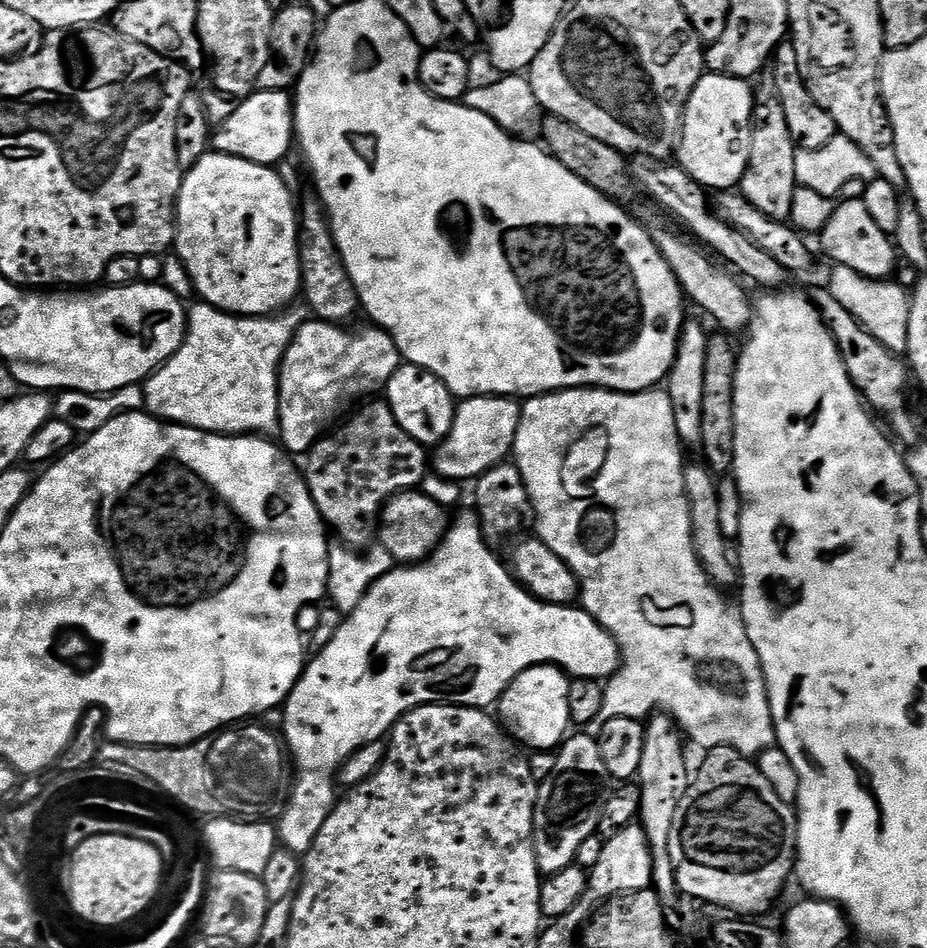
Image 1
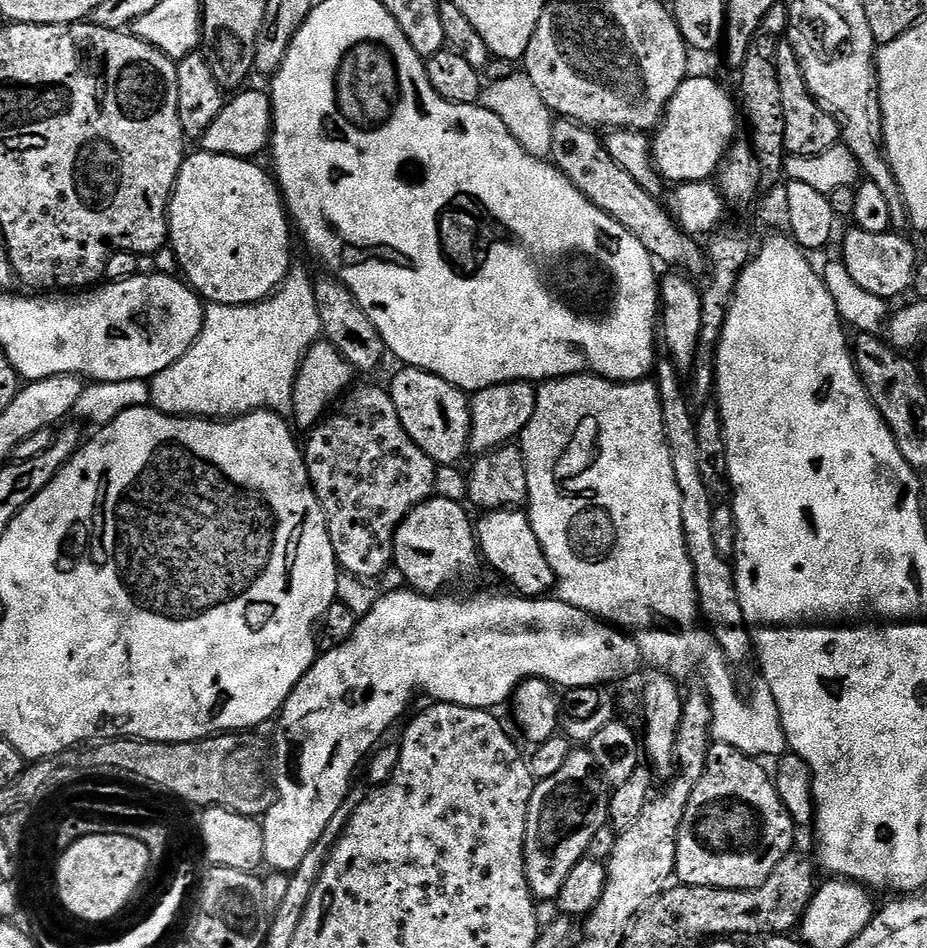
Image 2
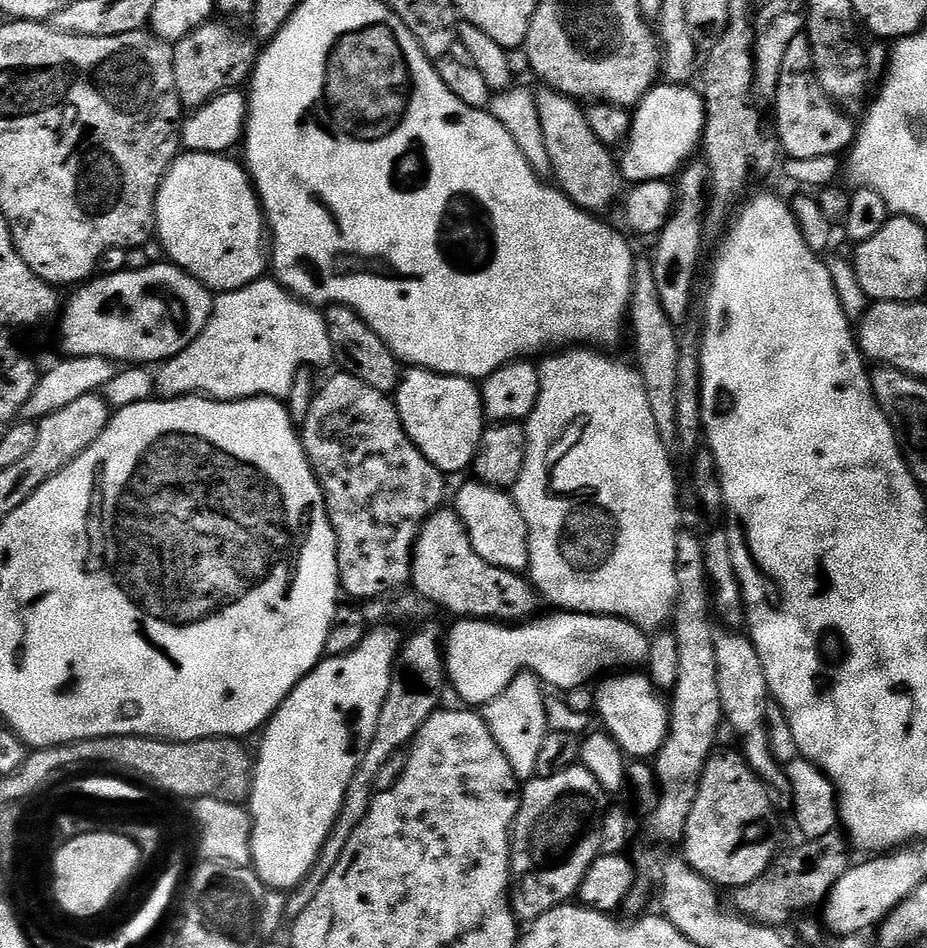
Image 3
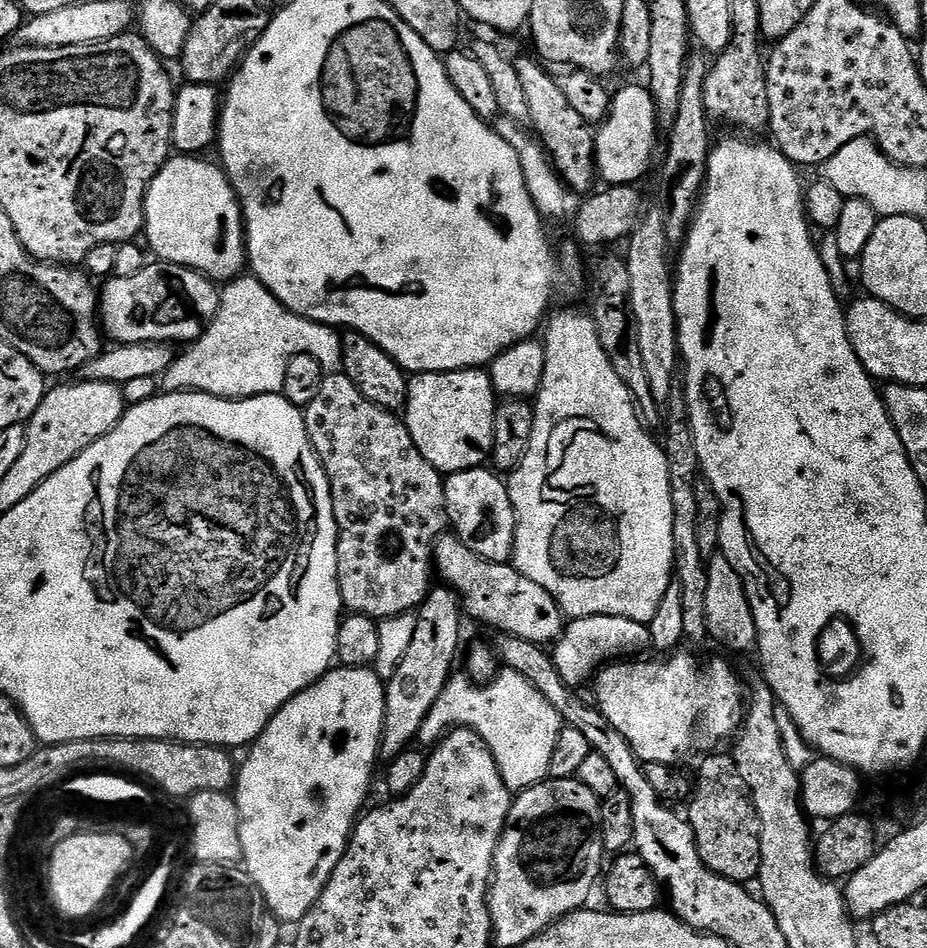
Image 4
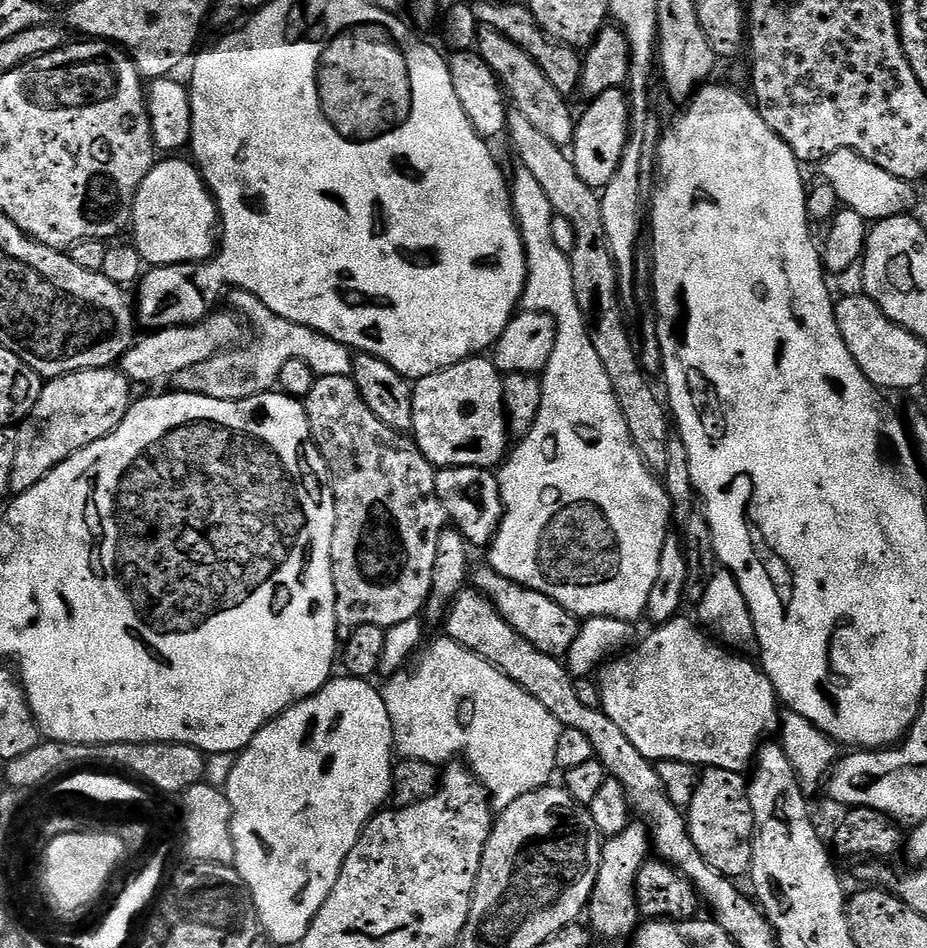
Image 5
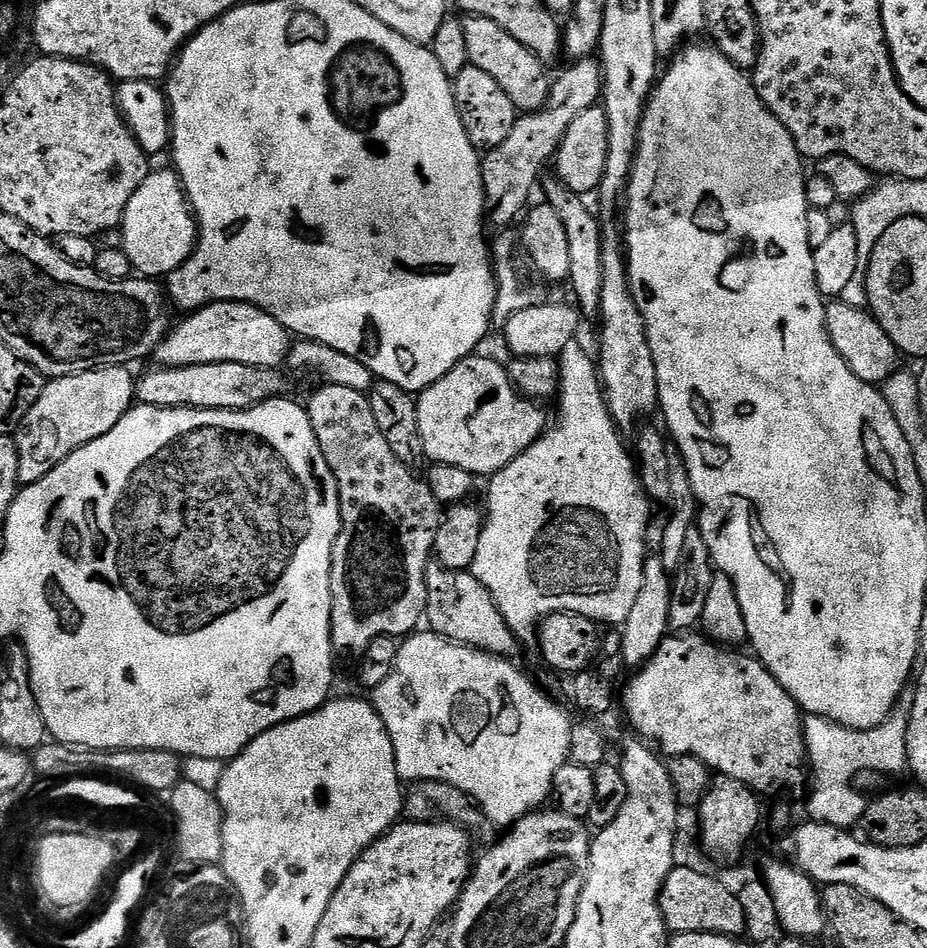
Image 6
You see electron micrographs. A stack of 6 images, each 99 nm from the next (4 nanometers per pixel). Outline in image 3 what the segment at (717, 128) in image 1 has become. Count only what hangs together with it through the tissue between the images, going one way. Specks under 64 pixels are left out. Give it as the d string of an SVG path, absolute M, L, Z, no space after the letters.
M657 83L640 99L640 103L635 105L631 118L632 129L628 131L628 139L619 153L618 167L621 177L632 186L645 183L647 180L667 181L675 177L680 169L693 159L704 139L704 97L692 86Z

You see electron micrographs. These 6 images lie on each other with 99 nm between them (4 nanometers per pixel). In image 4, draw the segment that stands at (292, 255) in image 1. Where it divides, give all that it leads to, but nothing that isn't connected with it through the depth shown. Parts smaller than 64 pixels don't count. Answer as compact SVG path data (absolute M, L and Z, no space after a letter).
M176 154L167 160L162 166L162 170L148 187L148 193L144 199L144 231L150 236L151 255L160 259L164 264L177 264L183 268L193 268L196 272L208 277L213 282L227 282L235 280L237 276L245 271L248 250L246 247L246 229L244 226L244 216L240 212L240 199L236 197L236 191L232 189L232 183L219 163L204 160L208 158L197 158L192 154Z

